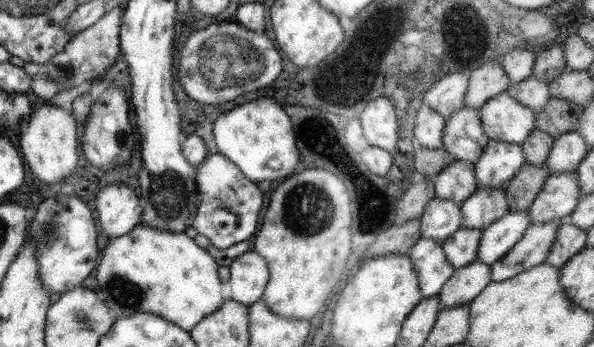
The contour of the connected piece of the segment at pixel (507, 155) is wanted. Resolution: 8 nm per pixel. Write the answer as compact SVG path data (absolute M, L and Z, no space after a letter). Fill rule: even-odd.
M487 140L482 154L473 163L477 189L504 189L512 174L524 163L521 145Z

